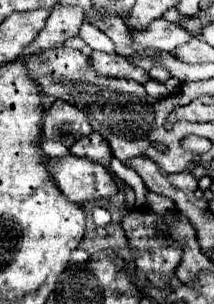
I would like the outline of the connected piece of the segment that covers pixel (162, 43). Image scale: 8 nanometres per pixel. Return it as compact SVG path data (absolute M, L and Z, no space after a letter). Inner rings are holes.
M165 19L153 21L145 31L133 31L133 41L135 41L137 49L157 47L157 49L173 53L179 45L183 45L191 39L193 39L191 33L187 33L183 27L169 23Z

